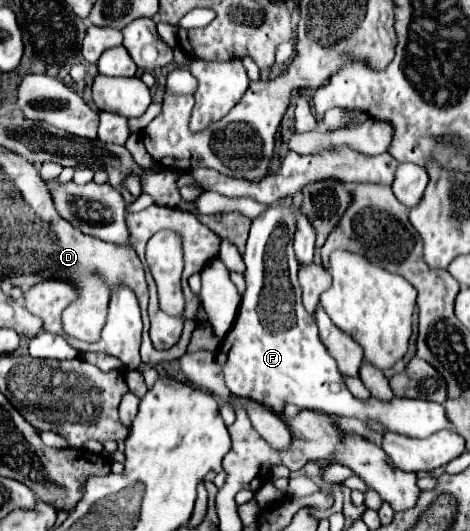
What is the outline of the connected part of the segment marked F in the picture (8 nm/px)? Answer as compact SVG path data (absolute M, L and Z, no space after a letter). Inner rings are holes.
M282 197L282 201L268 207L252 221L246 253L242 255L246 263L246 293L234 327L222 339L216 355L224 369L228 389L252 401L266 403L276 413L282 413L284 405L290 403L300 409L356 417L360 421L378 421L386 431L408 437L428 437L436 431L450 429L446 409L440 403L406 397L394 397L392 401L370 397L362 401L348 391L334 357L328 355L318 337L314 317L302 307L298 263L292 249L296 233L292 205L292 197Z

